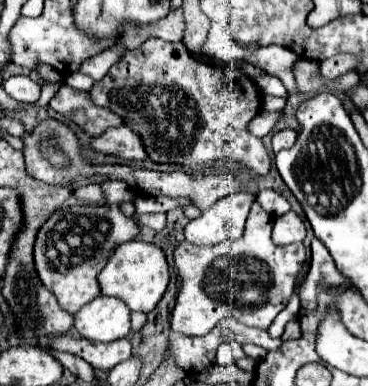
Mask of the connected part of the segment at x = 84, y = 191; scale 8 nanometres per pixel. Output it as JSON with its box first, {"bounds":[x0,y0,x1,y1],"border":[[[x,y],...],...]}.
{"bounds":[73,185,103,203],"border":[[[85,185],[79,187],[77,191],[73,191],[73,197],[81,203],[101,203],[103,201],[103,193],[99,185]]]}

